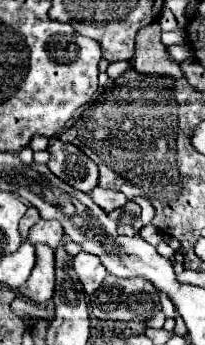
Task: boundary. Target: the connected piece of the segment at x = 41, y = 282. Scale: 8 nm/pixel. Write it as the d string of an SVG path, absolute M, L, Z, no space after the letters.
M37 244L35 246L35 266L29 280L19 288L19 294L27 296L33 302L47 302L53 296L55 288L55 250Z

